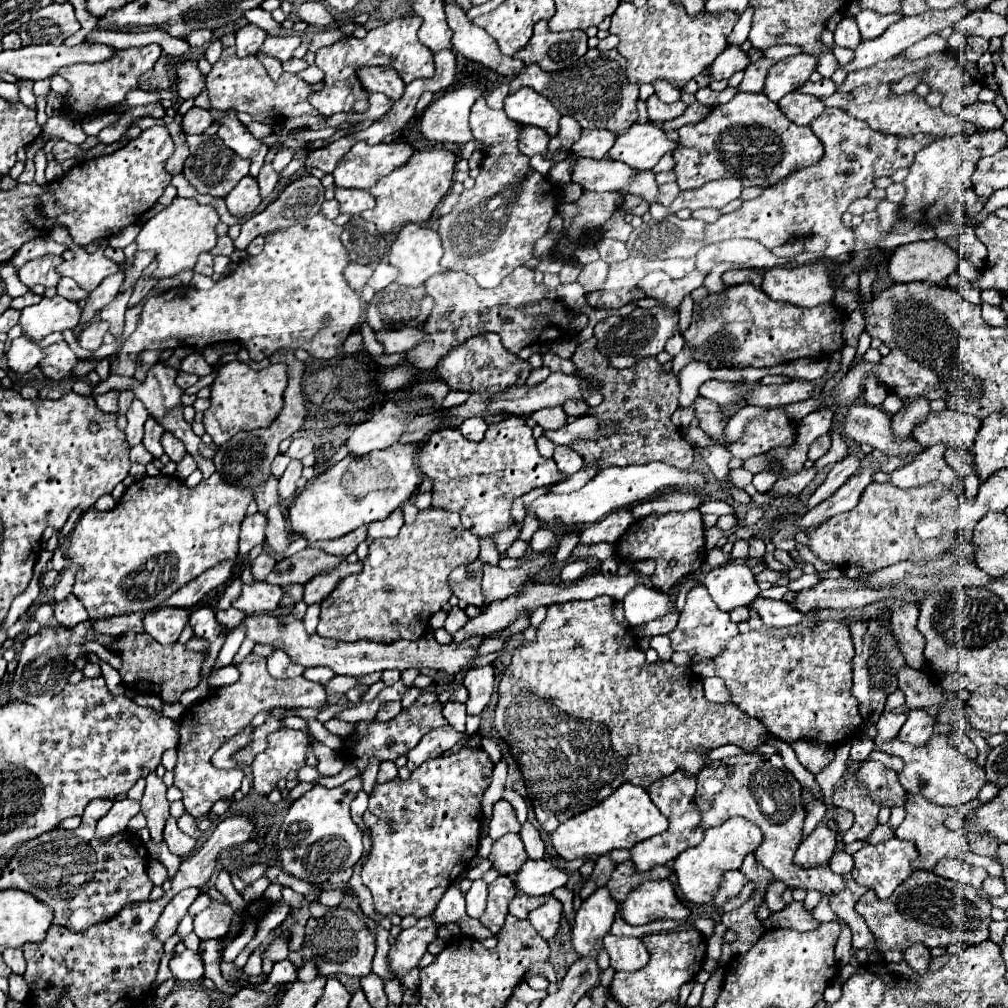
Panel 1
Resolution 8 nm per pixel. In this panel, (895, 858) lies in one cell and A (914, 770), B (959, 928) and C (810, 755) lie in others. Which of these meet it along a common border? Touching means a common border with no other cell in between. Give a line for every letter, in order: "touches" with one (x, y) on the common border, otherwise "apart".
A: apart
B: touches (894, 889)
C: apart

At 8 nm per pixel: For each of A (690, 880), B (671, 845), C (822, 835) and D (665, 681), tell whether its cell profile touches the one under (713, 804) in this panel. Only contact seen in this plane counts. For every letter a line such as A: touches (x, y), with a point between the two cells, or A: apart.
A: touches (744, 818)
B: touches (698, 805)
C: touches (802, 867)
D: touches (701, 767)

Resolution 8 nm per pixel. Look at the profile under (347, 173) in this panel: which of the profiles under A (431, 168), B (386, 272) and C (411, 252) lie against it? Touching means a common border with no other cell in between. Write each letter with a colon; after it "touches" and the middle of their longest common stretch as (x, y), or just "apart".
A: touches (394, 169)
B: apart
C: apart

